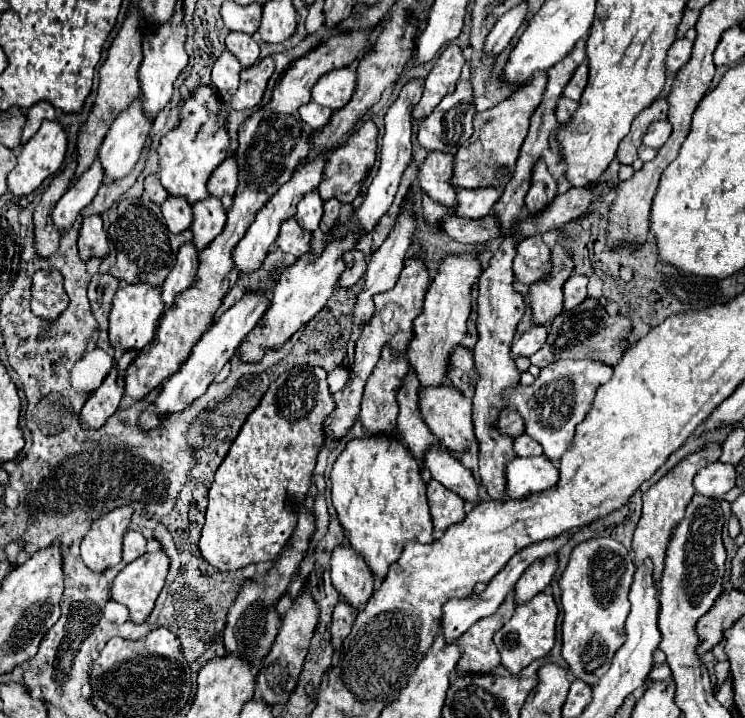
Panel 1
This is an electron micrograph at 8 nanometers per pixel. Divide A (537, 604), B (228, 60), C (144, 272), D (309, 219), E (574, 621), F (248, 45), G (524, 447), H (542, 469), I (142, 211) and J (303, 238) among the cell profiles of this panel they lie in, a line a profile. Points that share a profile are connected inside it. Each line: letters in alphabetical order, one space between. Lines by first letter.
A
B
C I
D
E
F
G
H
J

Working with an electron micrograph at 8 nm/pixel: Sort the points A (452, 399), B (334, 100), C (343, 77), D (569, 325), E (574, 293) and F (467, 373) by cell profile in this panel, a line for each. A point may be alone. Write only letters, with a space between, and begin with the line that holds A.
A
B C
D
E
F

